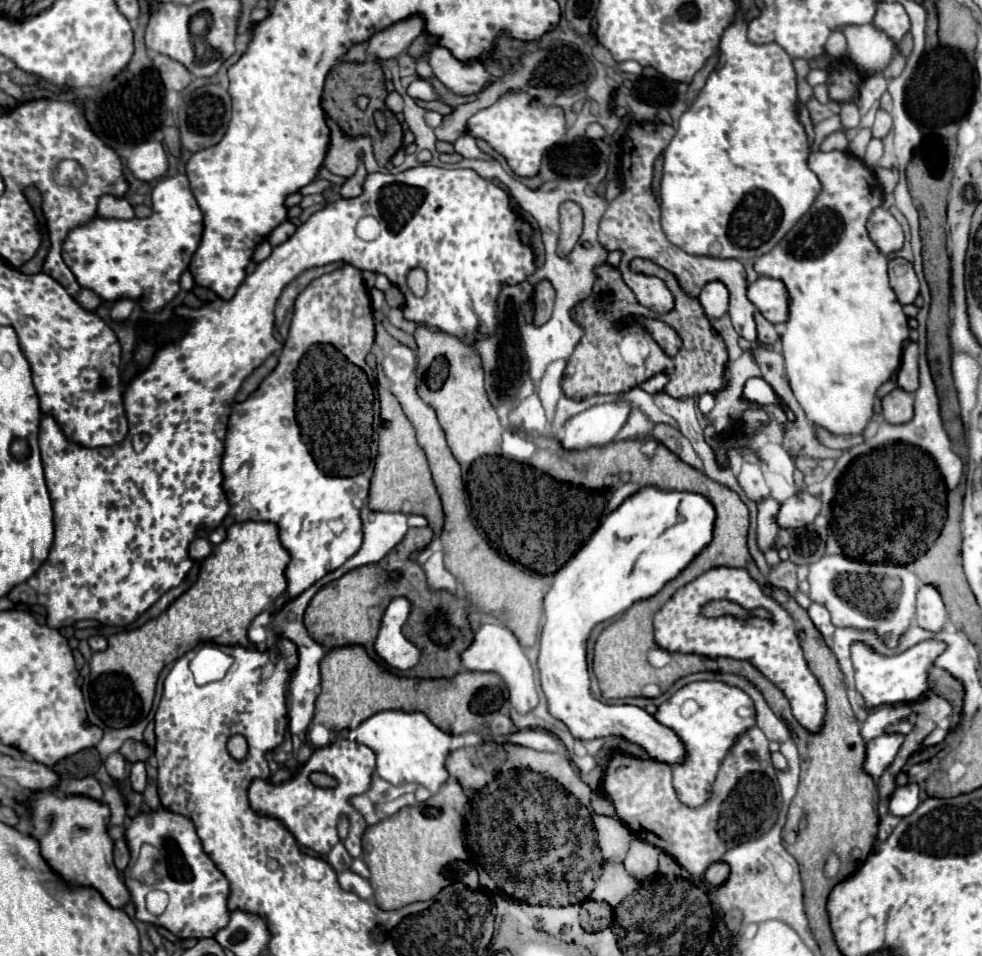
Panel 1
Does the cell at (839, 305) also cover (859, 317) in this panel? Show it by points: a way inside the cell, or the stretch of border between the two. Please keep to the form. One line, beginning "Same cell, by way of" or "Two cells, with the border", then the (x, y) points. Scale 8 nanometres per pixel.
Same cell, by way of (849, 313)

